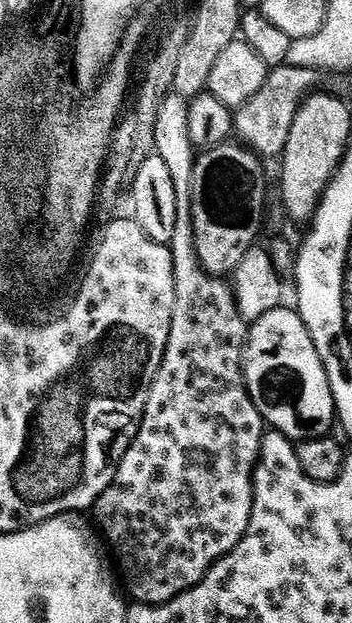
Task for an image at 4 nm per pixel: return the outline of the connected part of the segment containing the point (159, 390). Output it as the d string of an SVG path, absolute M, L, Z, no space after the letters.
M178 94L169 95L164 101L159 117L157 117L153 149L155 154L162 157L164 163L167 164L168 171L171 172L172 183L175 184L177 219L175 220L174 238L168 244L169 251L173 257L173 263L175 264L175 312L171 320L169 343L165 349L159 372L151 384L151 392L149 393L147 408L145 409L141 426L137 430L137 435L133 437L132 444L127 448L127 452L121 457L120 464L117 465L117 475L114 476L113 483L109 485L107 492L103 492L103 496L99 496L99 500L93 505L91 511L92 517L103 535L104 541L107 543L120 573L122 575L125 573L130 578L130 591L128 590L128 593L131 595L131 598L131 593L133 593L132 601L147 606L161 606L165 602L170 602L172 598L182 594L185 590L190 590L192 586L199 585L207 576L209 569L219 559L227 557L239 544L239 540L247 532L249 521L251 520L251 512L253 511L253 472L257 469L258 460L261 459L261 445L267 433L267 423L255 408L255 404L249 395L249 389L245 387L245 368L243 365L245 361L245 345L237 346L237 342L233 342L233 318L237 318L237 315L240 314L240 308L233 310L234 304L237 303L234 287L224 277L208 274L204 270L203 264L200 263L199 256L196 254L196 240L193 235L192 222L192 176L195 172L199 154L191 140L189 124L188 101Z

